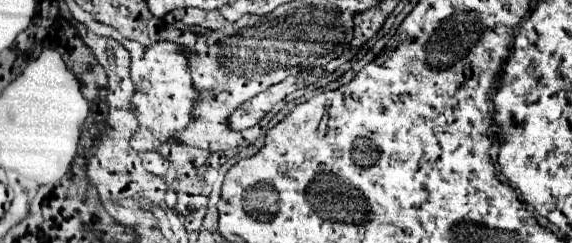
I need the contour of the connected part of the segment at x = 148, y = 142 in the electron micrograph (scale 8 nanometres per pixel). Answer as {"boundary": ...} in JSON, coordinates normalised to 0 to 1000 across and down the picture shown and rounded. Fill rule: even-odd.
{"boundary":[[[205,160],[229,218],[229,325],[240,350],[233,432],[243,481],[243,539],[229,572],[229,605],[240,630],[274,621],[288,588],[302,588],[302,556],[320,539],[337,498],[337,440],[348,424],[351,374],[337,350],[330,300],[334,218],[306,177],[247,185],[226,160]]]}

